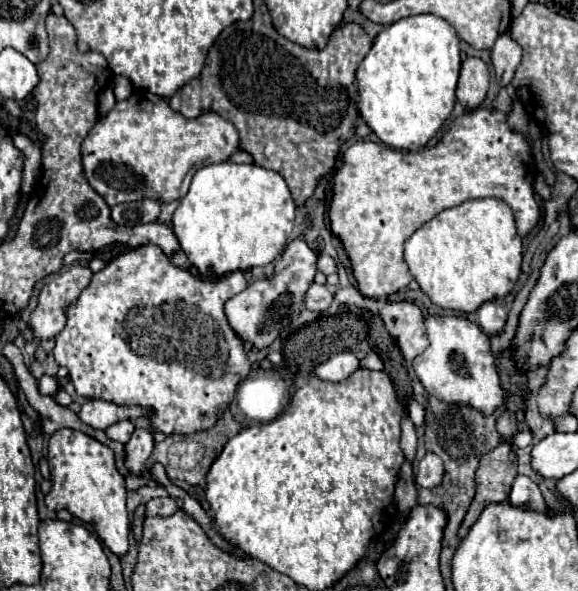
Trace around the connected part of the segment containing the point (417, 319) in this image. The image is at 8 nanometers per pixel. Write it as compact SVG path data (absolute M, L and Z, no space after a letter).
M412 301L388 303L380 309L380 319L386 331L396 339L404 359L412 361L416 355L424 353L428 347L424 313Z

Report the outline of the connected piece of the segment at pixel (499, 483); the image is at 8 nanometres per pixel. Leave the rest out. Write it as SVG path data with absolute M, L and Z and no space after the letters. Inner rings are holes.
M500 443L496 449L482 455L476 469L476 497L458 529L458 537L464 539L472 523L480 517L482 509L490 503L502 503L508 499L516 473L516 455L512 443Z

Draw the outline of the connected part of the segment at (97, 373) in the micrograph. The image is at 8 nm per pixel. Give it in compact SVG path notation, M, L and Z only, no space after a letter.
M144 245L144 247L136 247L124 255L120 255L118 259L114 259L112 263L108 263L102 271L94 273L90 285L82 291L80 299L76 301L76 305L70 307L68 311L68 323L64 327L64 331L60 331L56 335L56 347L54 347L54 359L58 365L64 365L70 371L70 379L76 387L76 393L86 397L86 399L106 399L118 405L142 405L142 407L150 407L154 409L152 419L152 427L156 431L162 431L166 435L170 433L196 433L196 431L204 431L208 427L212 427L218 417L228 409L230 401L234 399L236 387L240 381L244 381L250 373L250 361L246 359L246 349L244 343L240 341L240 337L230 329L226 315L224 315L224 303L226 299L230 299L232 295L240 293L246 287L246 279L240 271L234 273L226 273L220 279L204 279L200 275L194 275L188 269L180 269L176 267L166 255L164 251L160 251L160 247L156 245Z

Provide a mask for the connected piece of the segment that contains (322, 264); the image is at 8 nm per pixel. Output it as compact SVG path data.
M320 255L318 259L318 271L322 271L324 275L330 275L330 273L336 273L336 261L330 257L330 255Z

